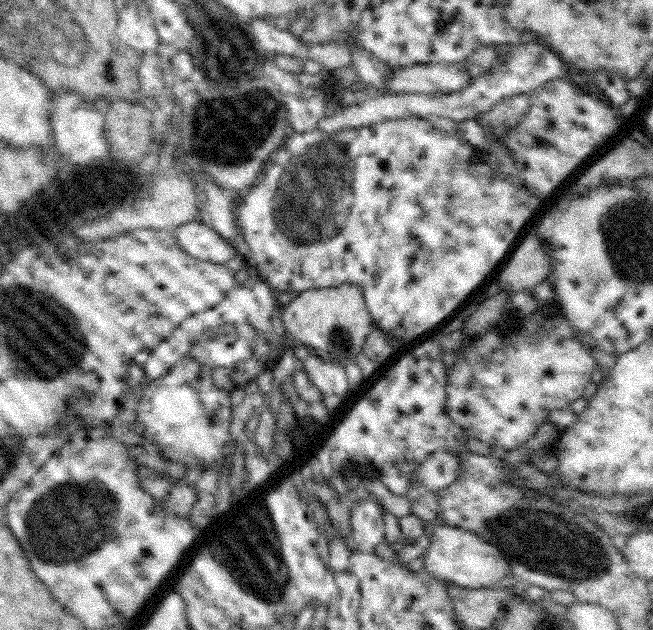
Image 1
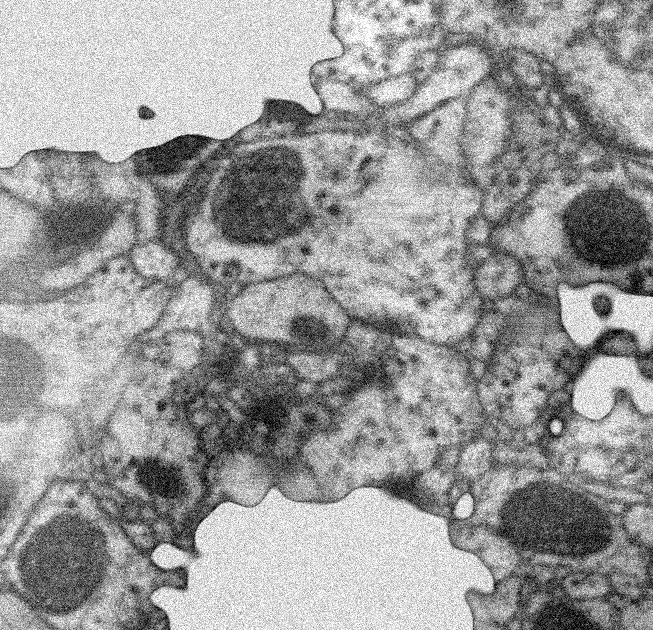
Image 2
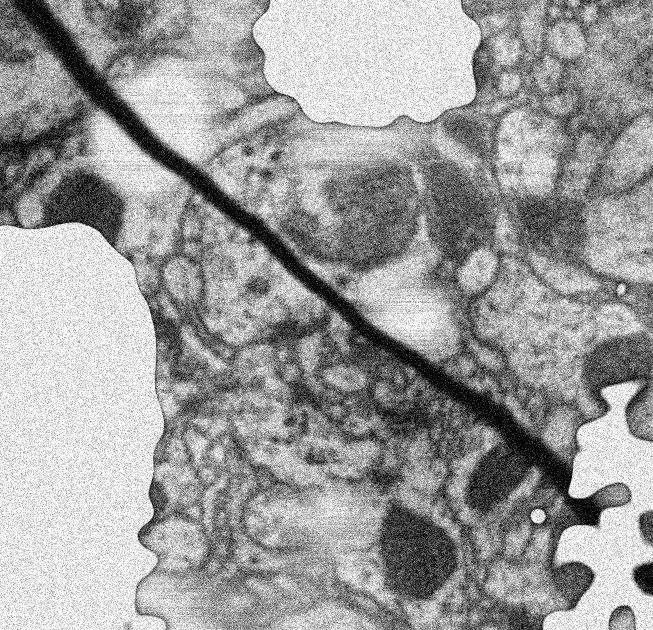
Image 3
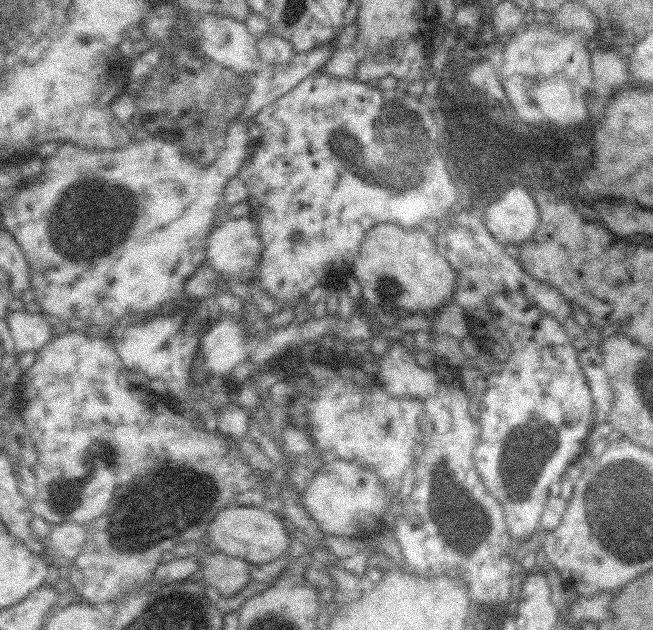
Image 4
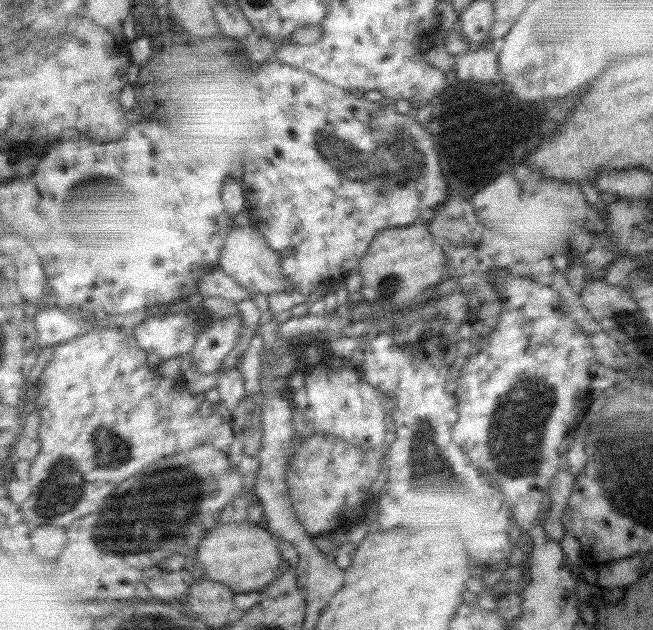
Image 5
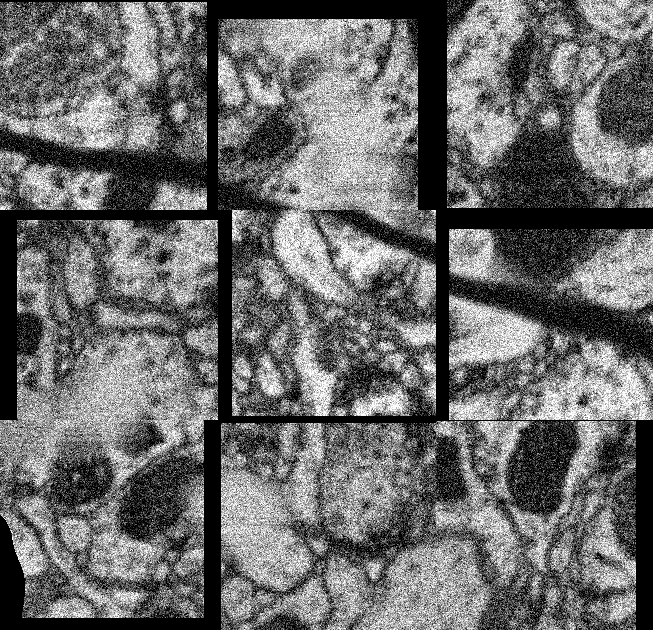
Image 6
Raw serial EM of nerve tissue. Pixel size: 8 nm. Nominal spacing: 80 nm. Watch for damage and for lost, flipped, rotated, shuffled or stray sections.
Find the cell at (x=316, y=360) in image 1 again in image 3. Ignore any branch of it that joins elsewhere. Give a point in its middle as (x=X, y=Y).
(x=350, y=381)

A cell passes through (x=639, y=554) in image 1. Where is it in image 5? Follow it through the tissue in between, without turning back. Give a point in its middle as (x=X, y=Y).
(x=49, y=541)

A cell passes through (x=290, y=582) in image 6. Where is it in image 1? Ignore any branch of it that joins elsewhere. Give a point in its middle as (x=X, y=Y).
(x=456, y=557)

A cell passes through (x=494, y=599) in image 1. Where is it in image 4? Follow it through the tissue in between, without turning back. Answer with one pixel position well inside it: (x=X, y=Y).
(x=228, y=574)

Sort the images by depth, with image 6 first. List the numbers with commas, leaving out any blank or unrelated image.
6, 5, 4, 3, 2, 1

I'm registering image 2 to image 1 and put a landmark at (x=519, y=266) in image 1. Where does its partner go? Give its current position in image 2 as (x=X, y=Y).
(x=506, y=271)

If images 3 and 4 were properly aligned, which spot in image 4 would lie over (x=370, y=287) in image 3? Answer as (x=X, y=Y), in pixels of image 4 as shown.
(x=402, y=215)

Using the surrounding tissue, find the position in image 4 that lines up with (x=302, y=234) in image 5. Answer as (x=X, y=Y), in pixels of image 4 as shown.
(x=301, y=221)

